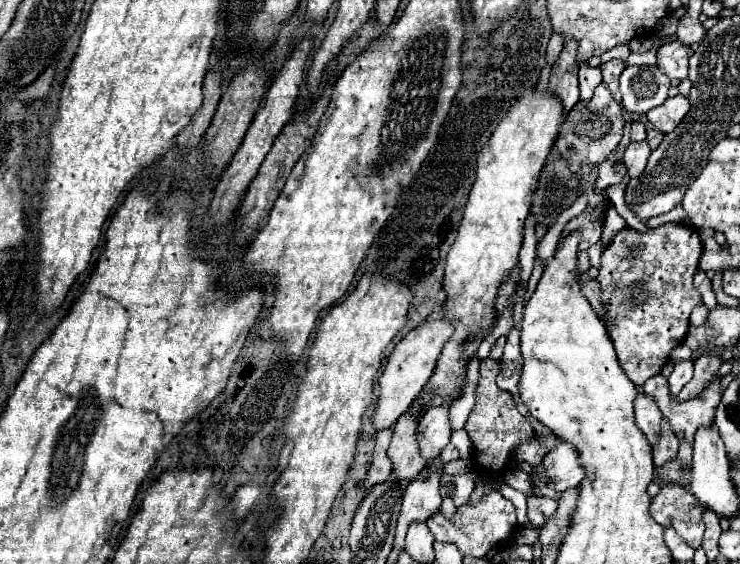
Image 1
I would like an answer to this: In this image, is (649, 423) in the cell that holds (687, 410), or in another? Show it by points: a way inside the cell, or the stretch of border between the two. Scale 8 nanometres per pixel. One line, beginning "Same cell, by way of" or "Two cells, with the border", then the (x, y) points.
Two cells, with the border (642, 390), (646, 395), (649, 395), (655, 401), (655, 404), (660, 408), (660, 411), (662, 412), (663, 418)

